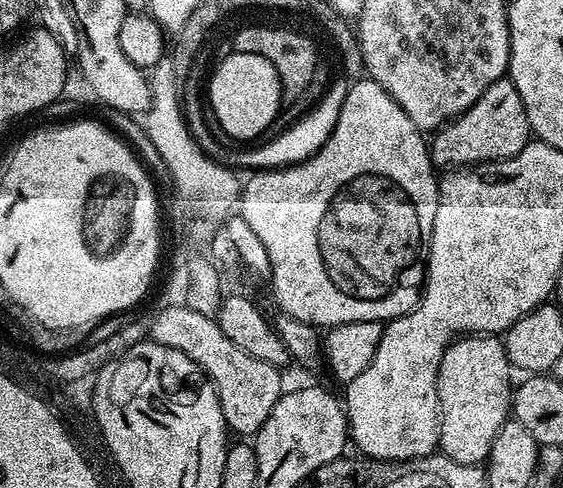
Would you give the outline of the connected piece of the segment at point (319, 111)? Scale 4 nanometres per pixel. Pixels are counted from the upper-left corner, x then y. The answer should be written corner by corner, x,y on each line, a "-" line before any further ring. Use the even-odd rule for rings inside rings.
204,44
200,47
197,54
194,55
193,62
190,63
189,74
186,75
181,86
181,104
187,125
190,128
190,133
193,134
193,138
207,156
231,168
241,166
243,168
251,168
250,170
267,170
290,166
294,163
302,163
304,160
314,156
320,148
323,148
324,142
330,138
332,130
336,128
337,118
340,117
341,106
344,105
345,94
348,93
349,88
343,88
343,84
337,84
331,96
318,101
313,108
301,116
302,119
299,122
267,144
249,151
237,150
230,153
221,143
217,142
203,114
203,108
205,112
205,98
204,95
202,98
201,90
203,88
204,91
205,83
209,76
209,69
214,61
214,58
212,58
213,54
210,50
210,45

